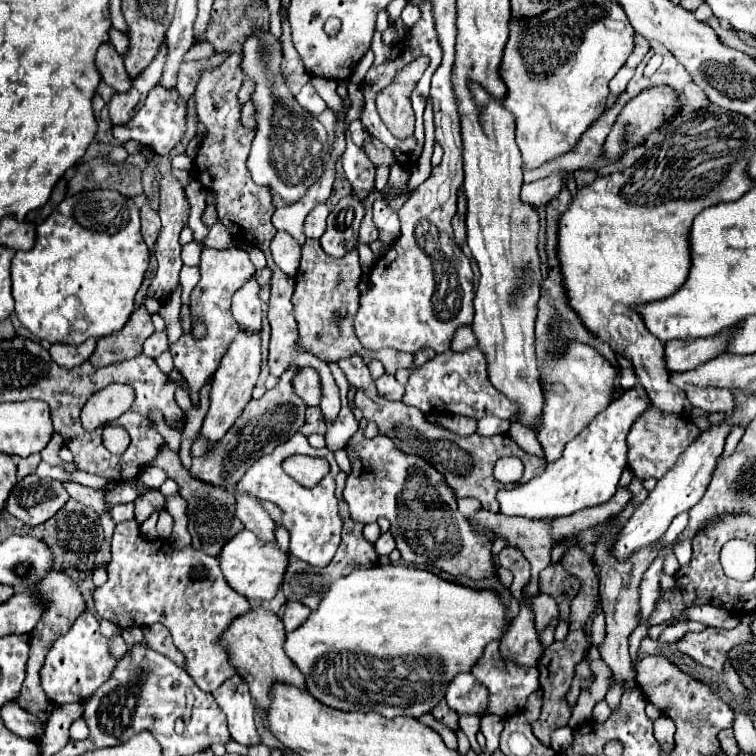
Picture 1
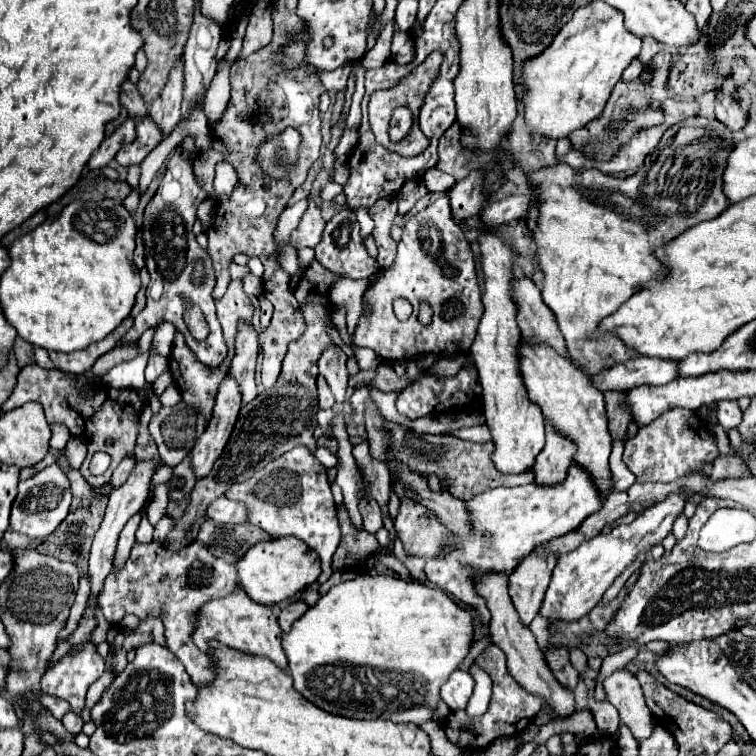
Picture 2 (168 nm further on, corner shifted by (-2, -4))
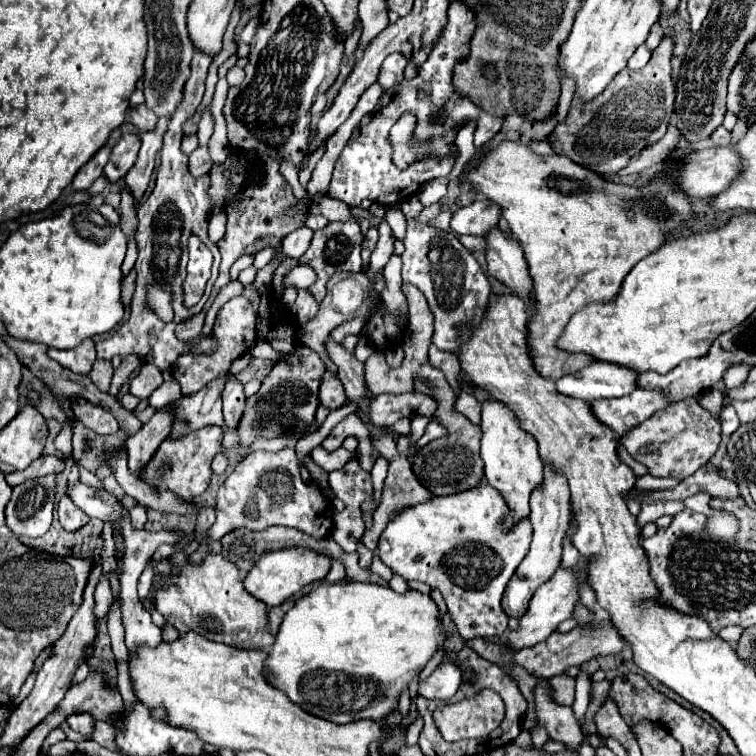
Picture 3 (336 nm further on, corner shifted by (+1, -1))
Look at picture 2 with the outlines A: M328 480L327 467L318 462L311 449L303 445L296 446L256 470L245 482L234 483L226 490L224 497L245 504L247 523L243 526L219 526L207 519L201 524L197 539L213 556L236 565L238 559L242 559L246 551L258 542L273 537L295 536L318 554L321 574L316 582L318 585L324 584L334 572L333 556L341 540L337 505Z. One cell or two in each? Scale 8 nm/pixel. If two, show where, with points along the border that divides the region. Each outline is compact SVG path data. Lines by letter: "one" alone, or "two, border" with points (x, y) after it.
A: two, border (247, 523), (258, 525), (273, 536)

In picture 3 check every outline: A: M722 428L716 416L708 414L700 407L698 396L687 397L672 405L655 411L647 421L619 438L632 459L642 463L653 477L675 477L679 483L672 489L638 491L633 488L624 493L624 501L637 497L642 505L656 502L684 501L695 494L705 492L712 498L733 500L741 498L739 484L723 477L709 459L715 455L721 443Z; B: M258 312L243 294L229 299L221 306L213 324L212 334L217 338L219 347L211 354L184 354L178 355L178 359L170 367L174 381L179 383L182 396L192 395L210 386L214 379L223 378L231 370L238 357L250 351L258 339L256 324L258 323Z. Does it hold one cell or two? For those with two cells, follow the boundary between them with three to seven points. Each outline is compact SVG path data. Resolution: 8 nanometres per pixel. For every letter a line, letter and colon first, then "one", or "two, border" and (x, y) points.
A: two, border (707, 461), (694, 470), (680, 480)
B: one

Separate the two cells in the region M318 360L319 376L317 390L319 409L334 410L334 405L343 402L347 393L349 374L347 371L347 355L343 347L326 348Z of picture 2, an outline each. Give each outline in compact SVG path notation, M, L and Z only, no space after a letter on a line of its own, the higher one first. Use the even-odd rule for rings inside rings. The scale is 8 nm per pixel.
M334 345L326 348L321 355L317 363L319 376L324 377L328 382L336 403L341 403L349 396L345 349Z
M322 376L317 377L317 390L319 409L323 411L334 410L334 408L336 408L334 405L337 406L337 403L328 382L326 382L325 378Z

